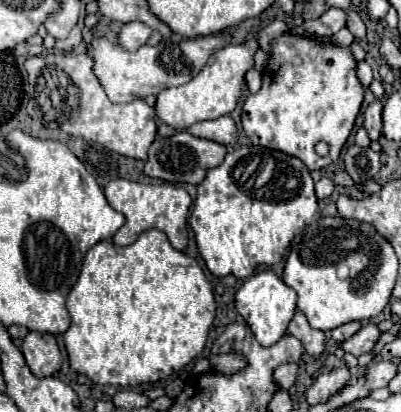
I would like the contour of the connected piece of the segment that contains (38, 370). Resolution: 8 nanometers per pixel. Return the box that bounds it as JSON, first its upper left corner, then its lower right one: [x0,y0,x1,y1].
[22,333,62,377]

